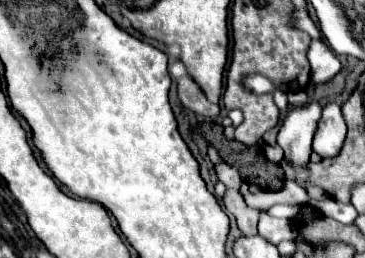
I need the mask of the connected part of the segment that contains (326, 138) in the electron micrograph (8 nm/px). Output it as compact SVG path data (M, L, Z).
M328 103L322 107L322 119L314 137L314 151L320 157L336 157L346 137L346 123L340 105Z

